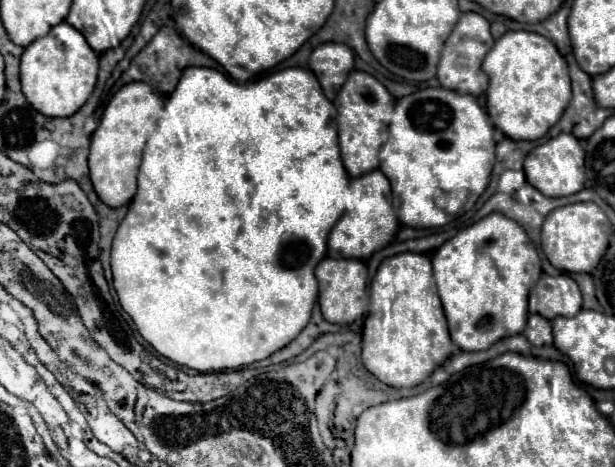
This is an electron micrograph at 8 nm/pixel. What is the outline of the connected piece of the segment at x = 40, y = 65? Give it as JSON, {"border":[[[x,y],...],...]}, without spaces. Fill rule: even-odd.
{"border":[[[60,22],[46,36],[24,48],[20,60],[20,84],[26,100],[44,116],[72,116],[92,94],[98,78],[98,54],[70,24]]]}

